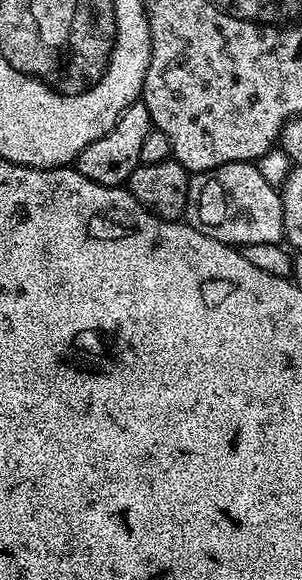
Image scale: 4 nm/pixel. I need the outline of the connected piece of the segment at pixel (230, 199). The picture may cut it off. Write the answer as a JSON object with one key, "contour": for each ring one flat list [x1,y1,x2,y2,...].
{"contour":[[227,162,213,170,191,175,188,203,184,209,187,225,226,246,280,244,284,236,284,200,281,191,271,186,256,164]]}

